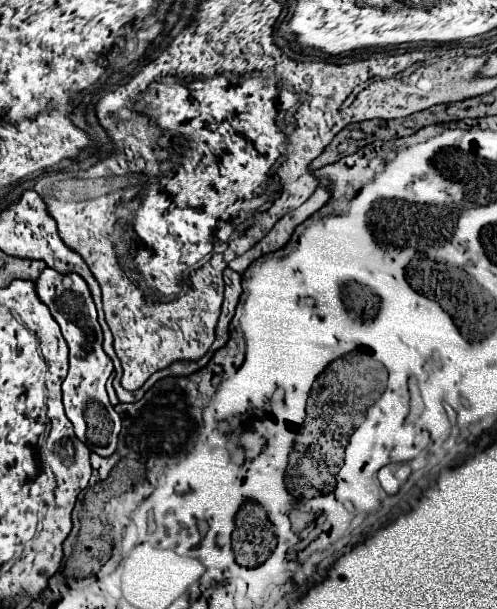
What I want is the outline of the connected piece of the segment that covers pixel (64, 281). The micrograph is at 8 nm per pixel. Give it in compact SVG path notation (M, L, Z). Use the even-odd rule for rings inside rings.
M46 267L36 281L38 297L50 307L52 317L58 321L62 335L70 347L70 371L62 383L62 401L68 419L80 441L84 441L94 453L108 457L116 449L118 433L122 427L120 415L108 401L106 381L112 373L112 359L102 349L102 327L98 323L96 305L86 281L78 273L58 273Z

